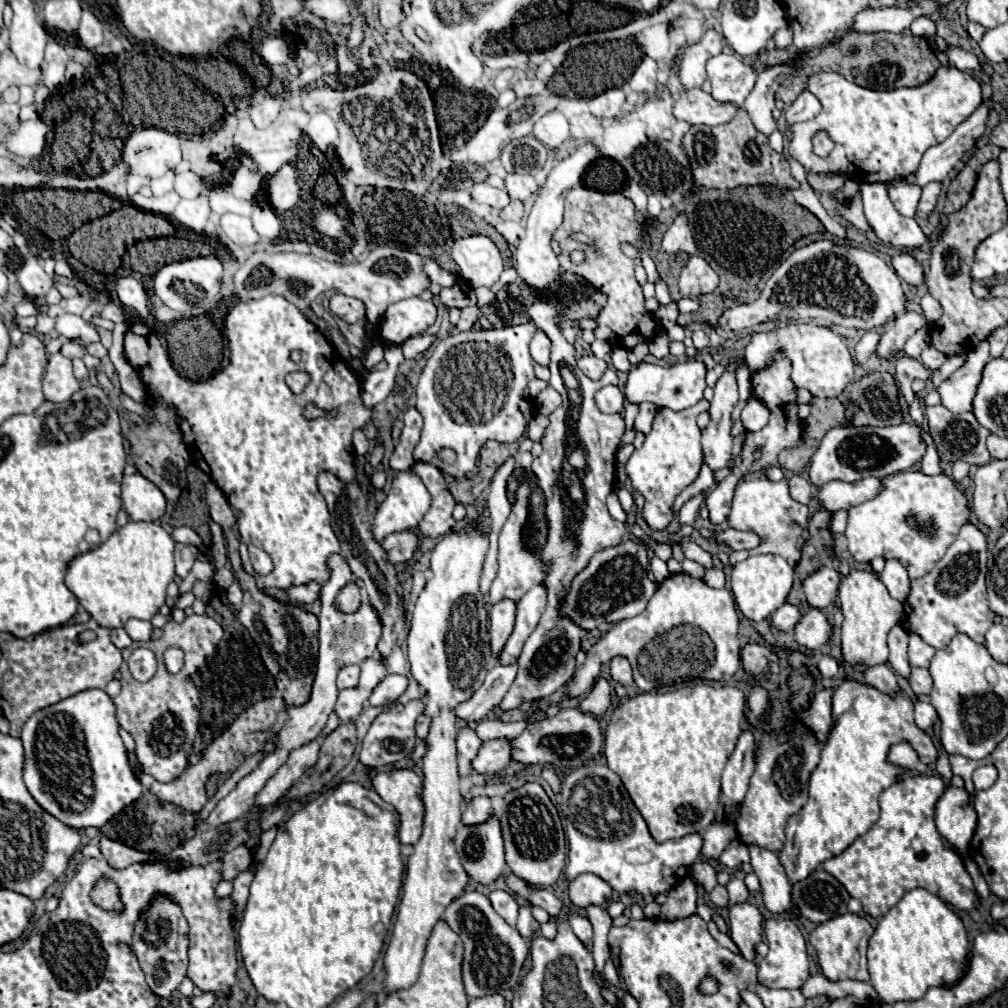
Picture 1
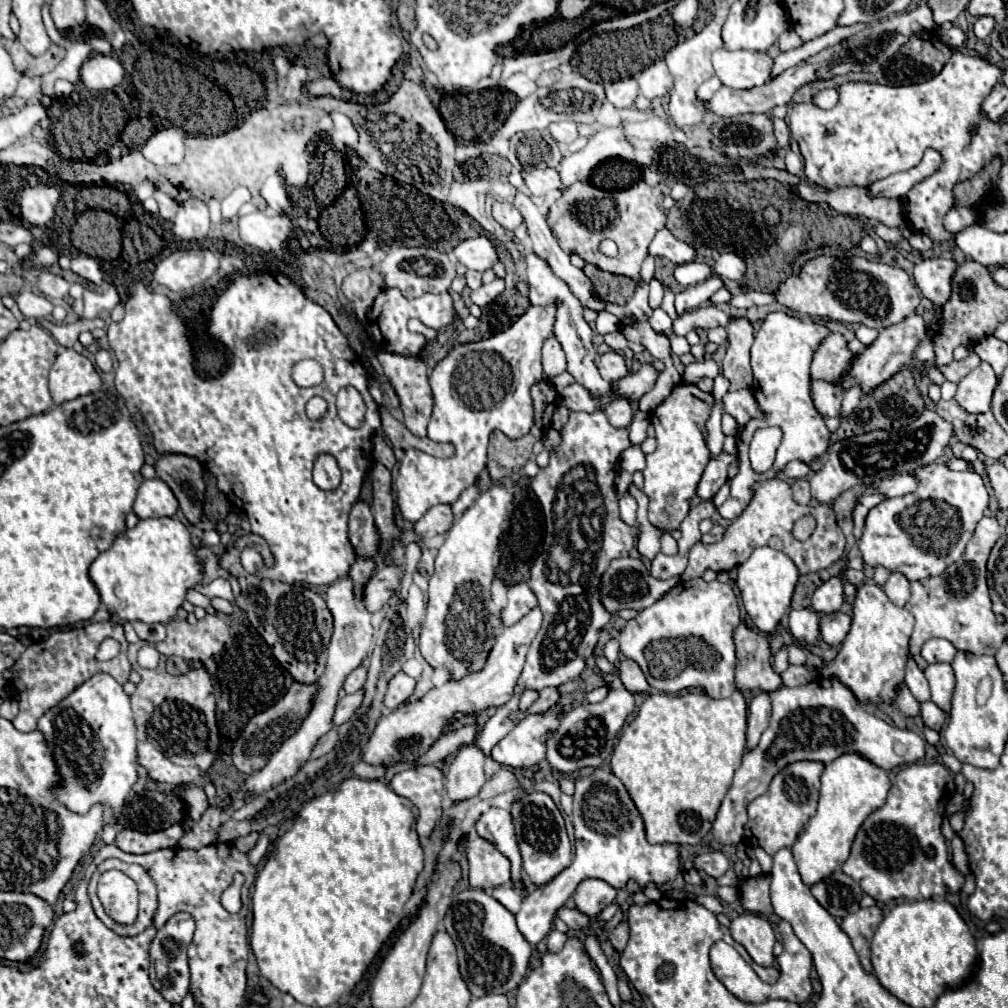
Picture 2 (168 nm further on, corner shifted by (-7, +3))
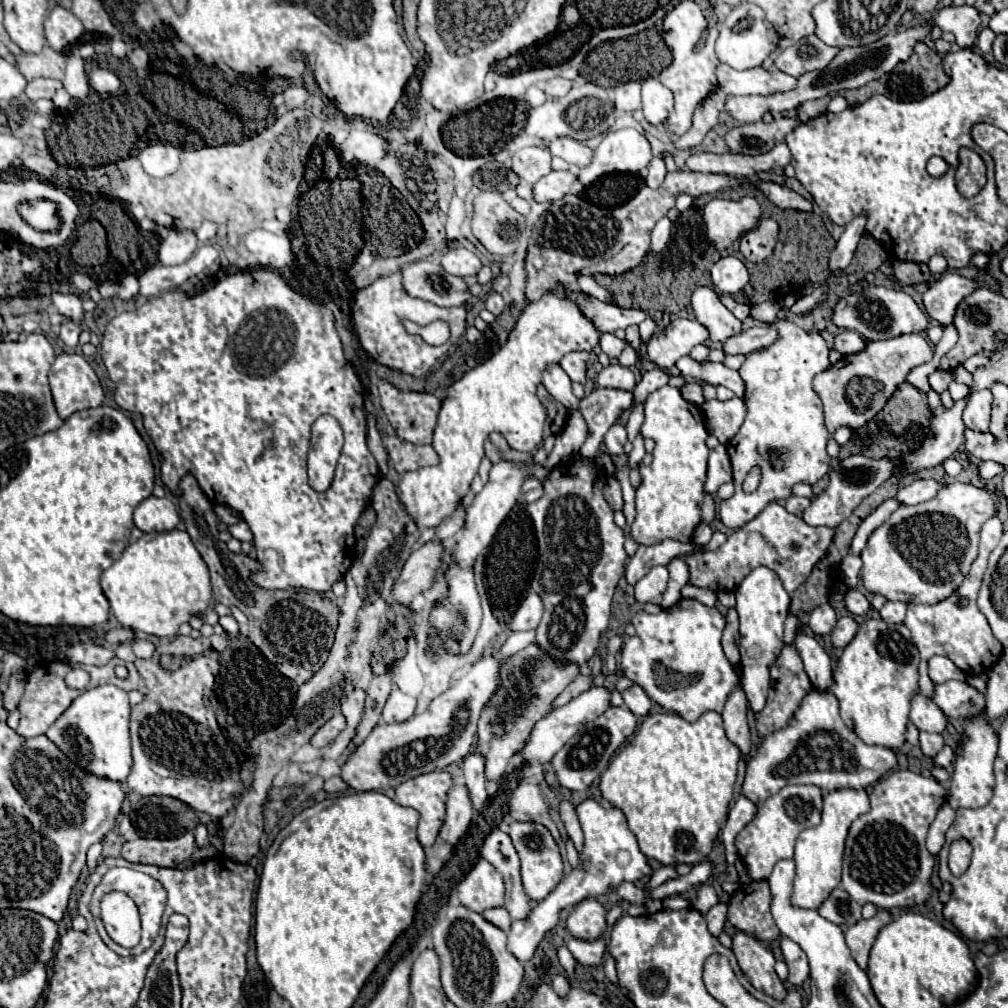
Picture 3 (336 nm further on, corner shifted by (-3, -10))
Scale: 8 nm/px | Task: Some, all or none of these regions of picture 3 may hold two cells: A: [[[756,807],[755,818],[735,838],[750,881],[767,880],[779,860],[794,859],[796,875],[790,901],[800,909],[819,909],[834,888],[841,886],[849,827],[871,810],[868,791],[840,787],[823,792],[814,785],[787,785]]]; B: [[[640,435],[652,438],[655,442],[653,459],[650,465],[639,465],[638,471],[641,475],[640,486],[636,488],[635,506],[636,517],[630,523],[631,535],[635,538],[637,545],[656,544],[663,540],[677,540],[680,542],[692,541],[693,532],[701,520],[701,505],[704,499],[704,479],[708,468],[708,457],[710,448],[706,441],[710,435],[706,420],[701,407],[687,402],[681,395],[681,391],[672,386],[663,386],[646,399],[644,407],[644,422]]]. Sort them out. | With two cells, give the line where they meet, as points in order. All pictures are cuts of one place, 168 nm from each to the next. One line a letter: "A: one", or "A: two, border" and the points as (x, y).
A: two, border (823, 792), (819, 822), (798, 834), (794, 843), (794, 858)
B: one

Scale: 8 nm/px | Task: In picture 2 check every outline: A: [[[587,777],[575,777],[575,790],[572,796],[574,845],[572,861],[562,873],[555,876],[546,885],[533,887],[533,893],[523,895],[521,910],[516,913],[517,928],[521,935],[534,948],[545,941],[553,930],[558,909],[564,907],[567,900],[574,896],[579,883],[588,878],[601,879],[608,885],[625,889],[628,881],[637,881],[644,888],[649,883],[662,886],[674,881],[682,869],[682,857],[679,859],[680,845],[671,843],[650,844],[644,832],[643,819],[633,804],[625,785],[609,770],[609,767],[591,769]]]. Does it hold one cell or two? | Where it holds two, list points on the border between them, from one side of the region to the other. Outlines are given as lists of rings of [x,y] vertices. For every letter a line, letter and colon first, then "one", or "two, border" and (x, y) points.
A: one

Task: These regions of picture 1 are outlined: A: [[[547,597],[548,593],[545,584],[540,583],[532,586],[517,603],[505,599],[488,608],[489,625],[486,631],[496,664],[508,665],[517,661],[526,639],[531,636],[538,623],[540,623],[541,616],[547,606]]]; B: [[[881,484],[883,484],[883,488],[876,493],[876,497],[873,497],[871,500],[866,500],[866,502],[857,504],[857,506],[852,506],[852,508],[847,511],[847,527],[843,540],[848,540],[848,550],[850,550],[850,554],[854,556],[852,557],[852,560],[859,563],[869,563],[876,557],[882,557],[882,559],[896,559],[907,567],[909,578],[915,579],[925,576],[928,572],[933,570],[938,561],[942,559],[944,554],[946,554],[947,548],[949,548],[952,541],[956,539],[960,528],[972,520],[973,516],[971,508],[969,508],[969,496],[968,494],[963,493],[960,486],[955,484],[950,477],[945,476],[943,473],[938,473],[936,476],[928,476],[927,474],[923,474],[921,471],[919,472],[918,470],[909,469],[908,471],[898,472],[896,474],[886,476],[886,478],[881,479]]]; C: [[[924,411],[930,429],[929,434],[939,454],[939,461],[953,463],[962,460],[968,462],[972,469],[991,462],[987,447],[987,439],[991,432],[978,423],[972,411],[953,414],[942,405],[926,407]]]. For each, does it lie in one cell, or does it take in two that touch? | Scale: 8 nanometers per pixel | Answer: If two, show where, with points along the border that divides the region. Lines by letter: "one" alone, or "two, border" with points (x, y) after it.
A: two, border (516, 603), (513, 629), (499, 653), (499, 662)
B: one
C: one

